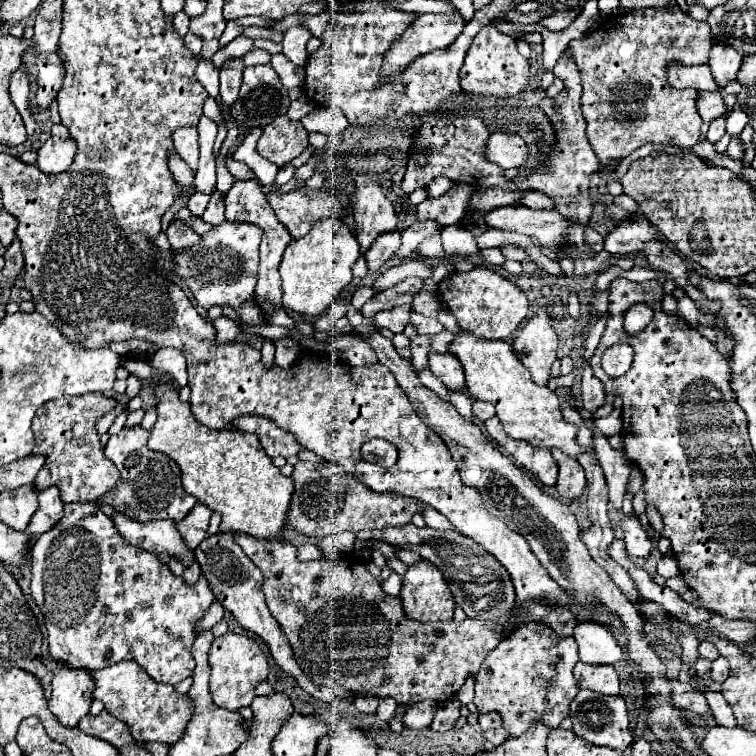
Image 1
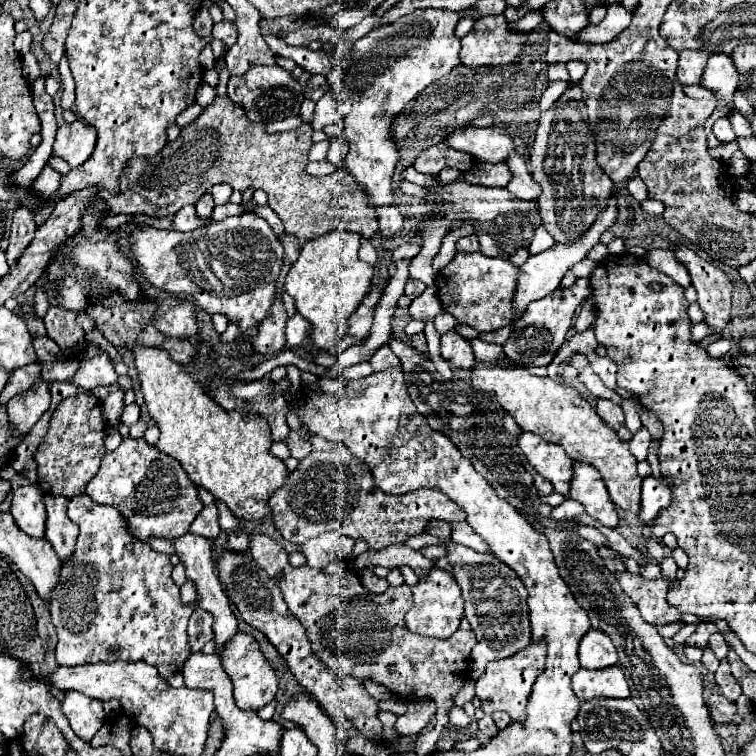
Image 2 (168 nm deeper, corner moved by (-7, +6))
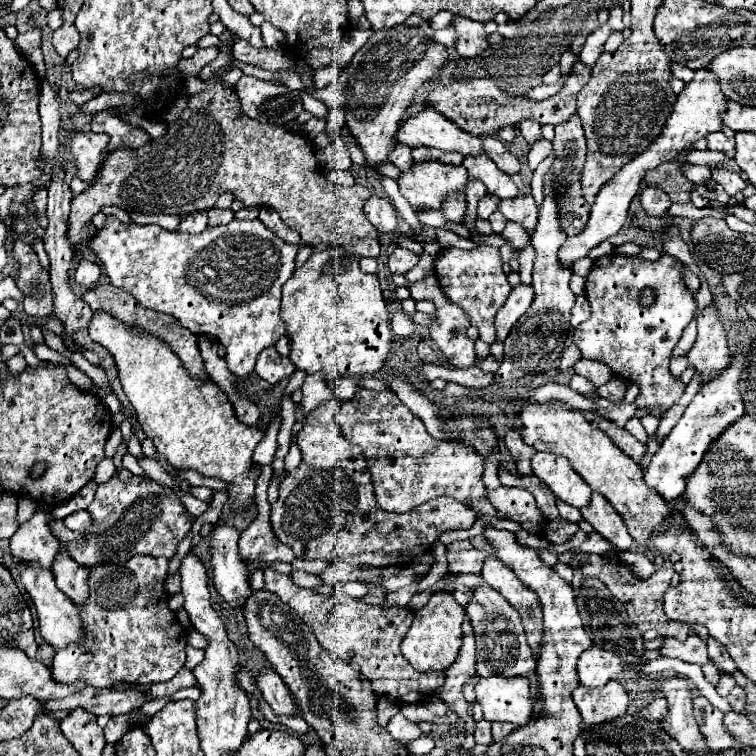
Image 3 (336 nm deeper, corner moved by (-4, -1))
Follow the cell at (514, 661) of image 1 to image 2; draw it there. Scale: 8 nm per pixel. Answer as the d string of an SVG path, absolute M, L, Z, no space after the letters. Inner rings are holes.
M532 641L530 647L518 651L516 655L502 661L488 663L484 675L476 681L476 695L480 697L482 709L486 715L492 715L494 711L506 711L512 717L512 721L522 721L526 717L526 703L530 697L532 685L544 669L544 653L546 653L546 643Z

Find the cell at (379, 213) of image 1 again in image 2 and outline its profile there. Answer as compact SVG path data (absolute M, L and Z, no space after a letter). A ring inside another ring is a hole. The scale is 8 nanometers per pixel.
M416 9L392 25L384 25L372 29L368 35L358 39L352 47L352 61L348 63L346 73L340 79L340 87L334 89L336 99L340 101L338 111L344 113L344 135L348 137L350 151L346 157L348 171L356 177L356 181L370 195L370 205L392 205L392 173L398 163L398 143L394 137L394 119L404 113L404 107L416 99L420 91L424 91L430 83L446 75L452 67L460 63L460 39L454 35L454 27L458 23L458 13L448 9Z

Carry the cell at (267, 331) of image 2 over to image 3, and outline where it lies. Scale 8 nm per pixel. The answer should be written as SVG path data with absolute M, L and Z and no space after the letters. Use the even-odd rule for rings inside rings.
M275 346L265 348L259 356L257 356L257 364L255 364L255 372L267 380L269 384L277 384L279 380L283 380L285 376L295 372L295 364L289 360L289 356L281 356Z

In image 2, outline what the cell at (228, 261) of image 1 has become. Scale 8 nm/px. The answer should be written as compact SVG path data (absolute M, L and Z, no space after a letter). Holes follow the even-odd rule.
M244 211L238 217L210 221L188 233L138 227L128 233L128 245L150 285L176 297L190 297L208 315L224 313L240 329L238 343L246 343L244 331L258 327L270 313L284 249L266 219L256 213Z

